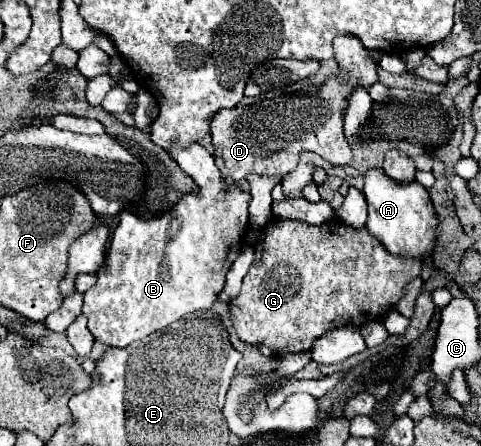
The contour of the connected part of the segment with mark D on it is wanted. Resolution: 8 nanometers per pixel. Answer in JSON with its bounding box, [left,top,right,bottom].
[210,35,378,185]

